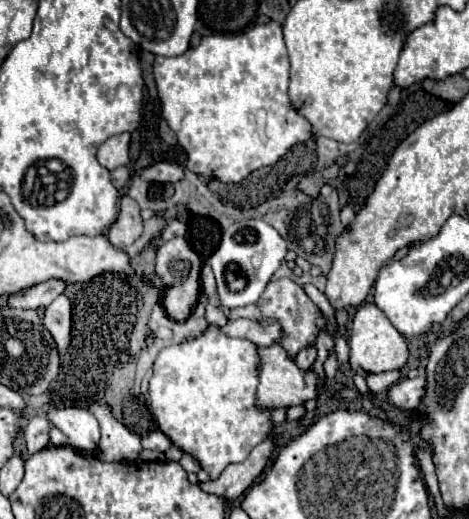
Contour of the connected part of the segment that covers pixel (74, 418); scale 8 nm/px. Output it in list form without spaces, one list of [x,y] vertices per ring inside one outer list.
[[[49,404],[49,420],[57,426],[65,436],[67,442],[83,452],[95,452],[101,430],[97,418],[85,408],[57,408]]]

